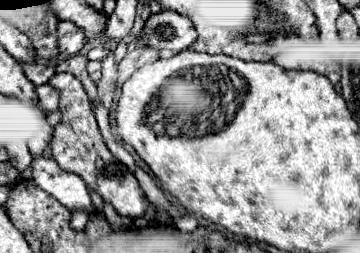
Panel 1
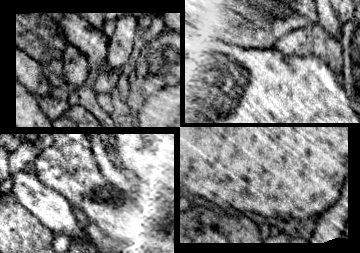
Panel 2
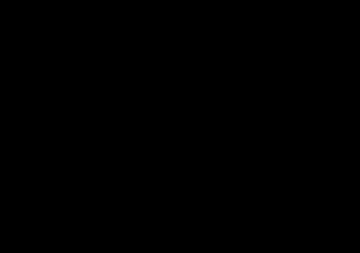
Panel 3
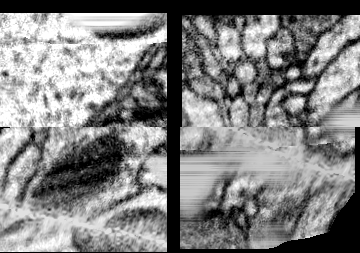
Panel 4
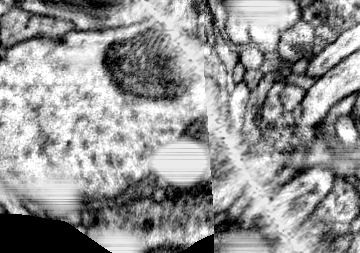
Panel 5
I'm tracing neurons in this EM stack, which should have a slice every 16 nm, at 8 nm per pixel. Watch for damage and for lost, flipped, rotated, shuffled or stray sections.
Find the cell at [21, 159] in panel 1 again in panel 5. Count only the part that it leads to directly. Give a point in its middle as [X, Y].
[346, 130]

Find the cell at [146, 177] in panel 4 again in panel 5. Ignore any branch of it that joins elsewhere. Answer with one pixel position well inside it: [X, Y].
[182, 9]

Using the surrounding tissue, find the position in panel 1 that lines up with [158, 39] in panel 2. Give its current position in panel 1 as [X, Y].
[157, 17]

